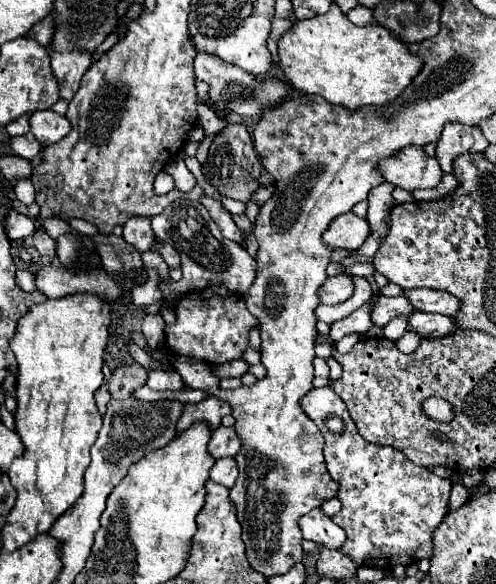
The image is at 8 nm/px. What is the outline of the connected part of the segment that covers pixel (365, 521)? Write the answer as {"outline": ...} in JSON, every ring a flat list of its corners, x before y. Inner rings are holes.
{"outline":[[312,388,308,394,300,398,302,410,310,416,310,420,320,428,320,432,326,438,324,446,324,458,330,476,340,484,338,500,342,502,342,510,332,518,344,532,346,542,342,544,340,552,350,556,358,566,370,566,370,568,394,568,398,564,408,566,412,562,418,562,422,558,432,556,432,534,442,522,442,518,448,512,448,496,452,490,452,482,446,478,438,478,426,468,414,466,410,460,404,458,402,452,390,448,390,446,374,446,368,444,352,424,352,418,342,402,342,398,332,388],[328,416,340,416,344,420,344,430,340,434,334,434,326,428,324,420]]}

